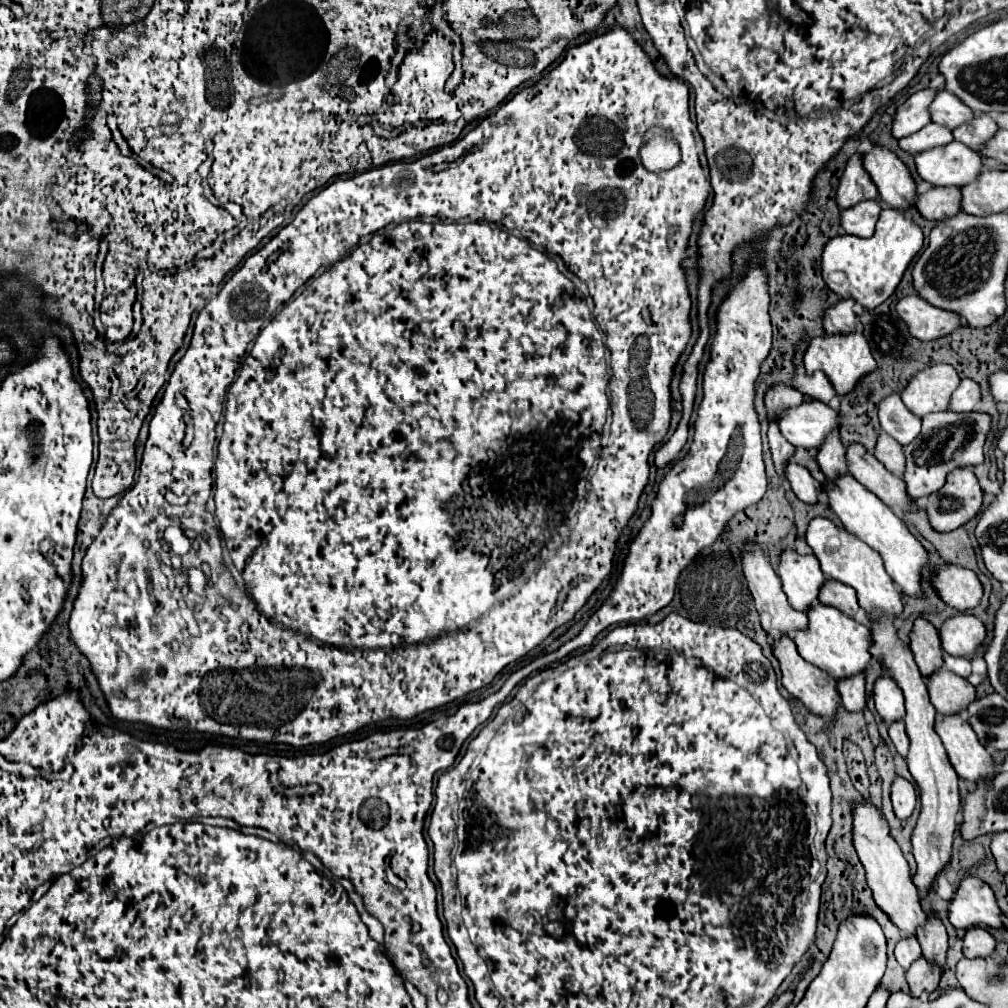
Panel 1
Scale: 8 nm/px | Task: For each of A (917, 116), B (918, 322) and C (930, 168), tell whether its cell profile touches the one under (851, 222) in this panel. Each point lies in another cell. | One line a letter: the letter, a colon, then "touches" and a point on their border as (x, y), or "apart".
A: apart
B: apart
C: apart

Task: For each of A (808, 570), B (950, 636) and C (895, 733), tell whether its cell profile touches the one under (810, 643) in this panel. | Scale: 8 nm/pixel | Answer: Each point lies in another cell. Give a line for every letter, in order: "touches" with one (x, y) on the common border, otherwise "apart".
A: touches (811, 606)
B: apart
C: apart

